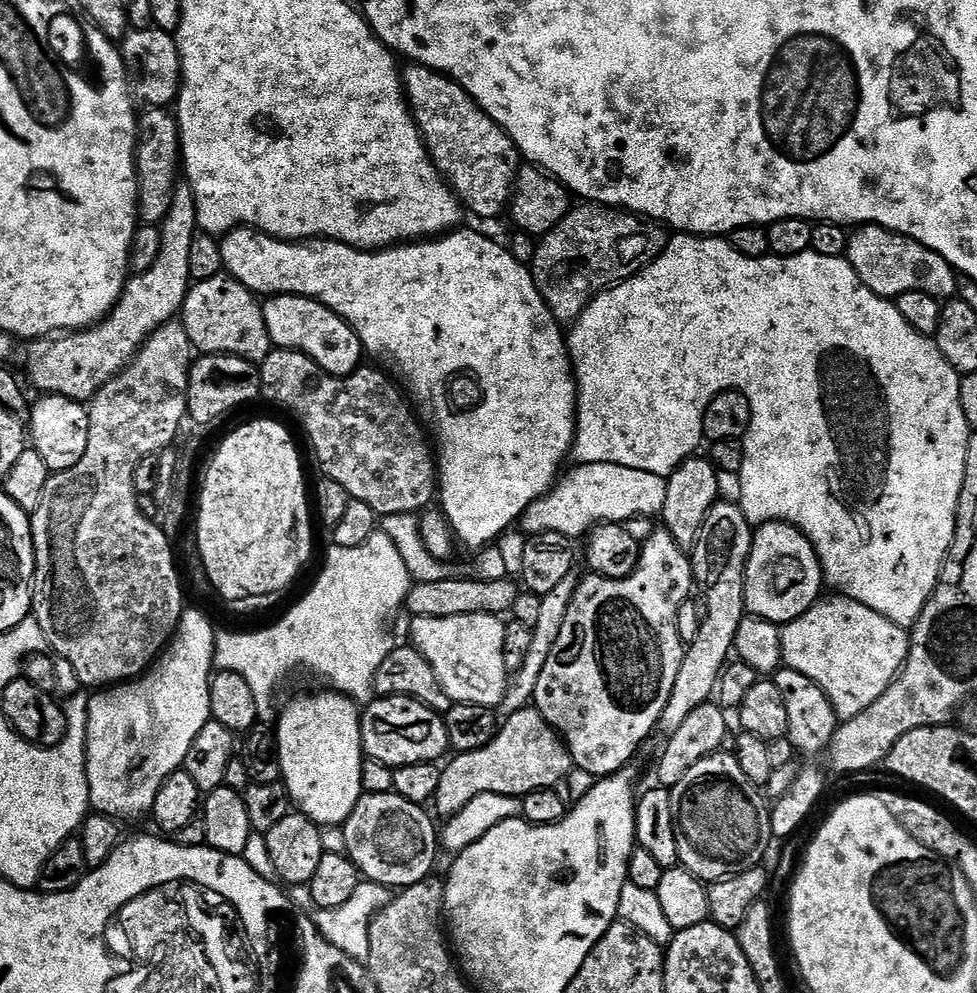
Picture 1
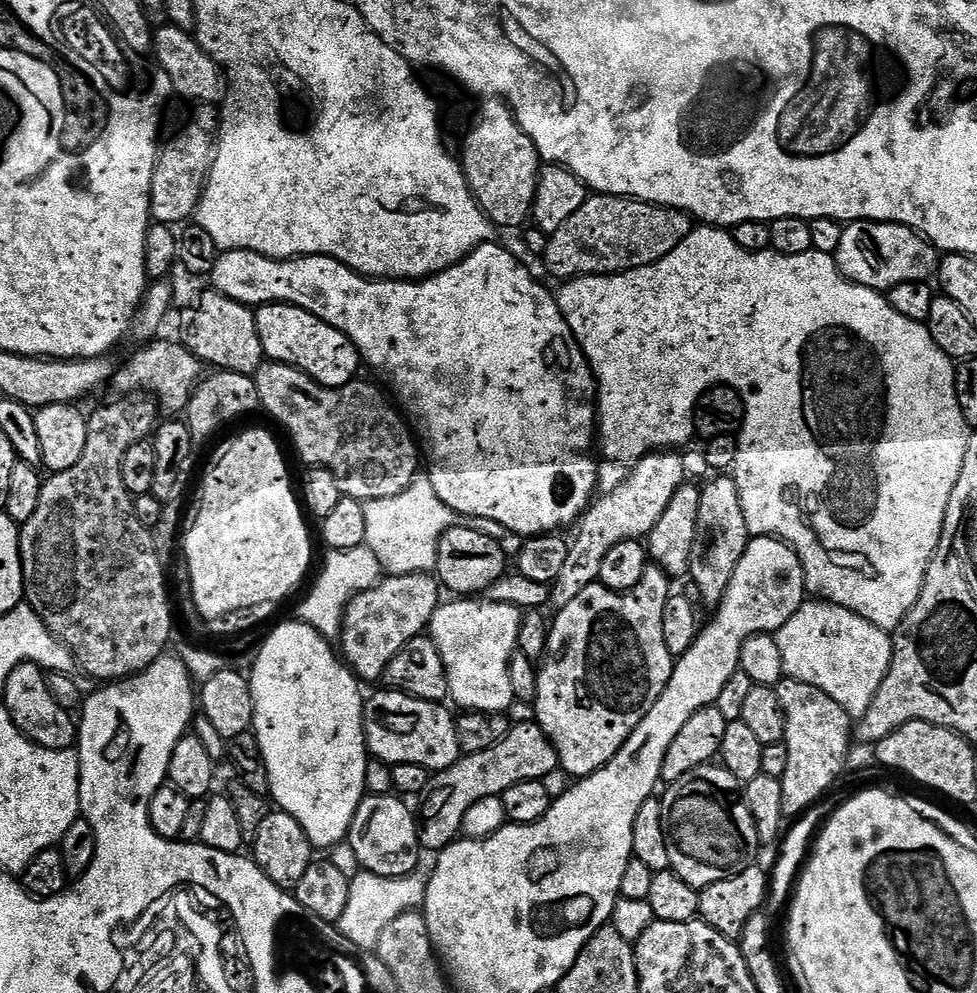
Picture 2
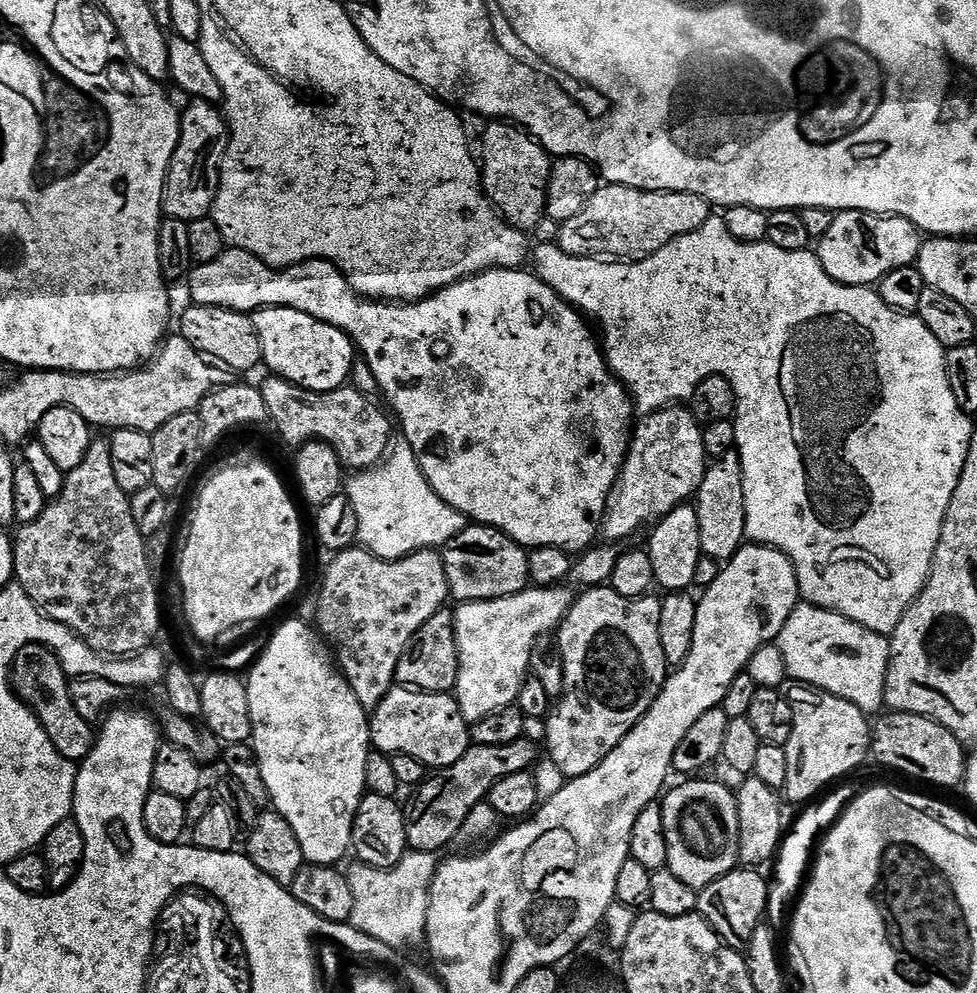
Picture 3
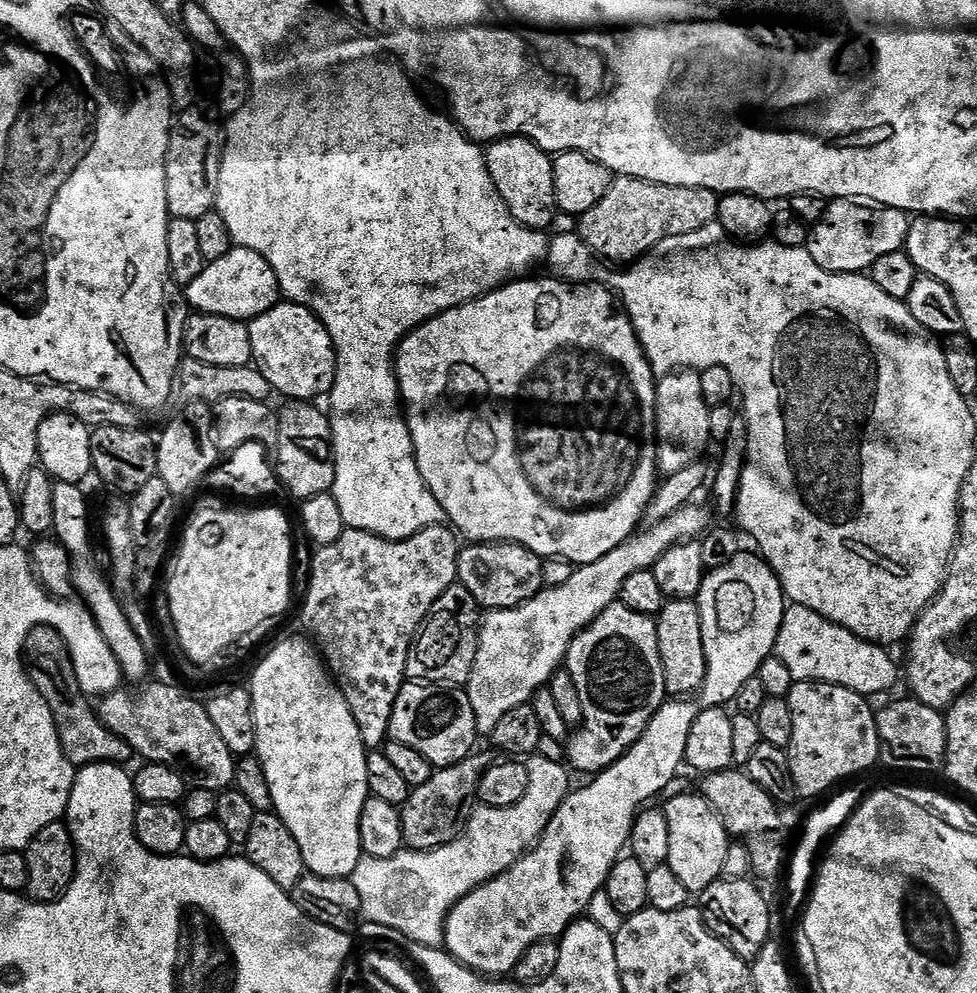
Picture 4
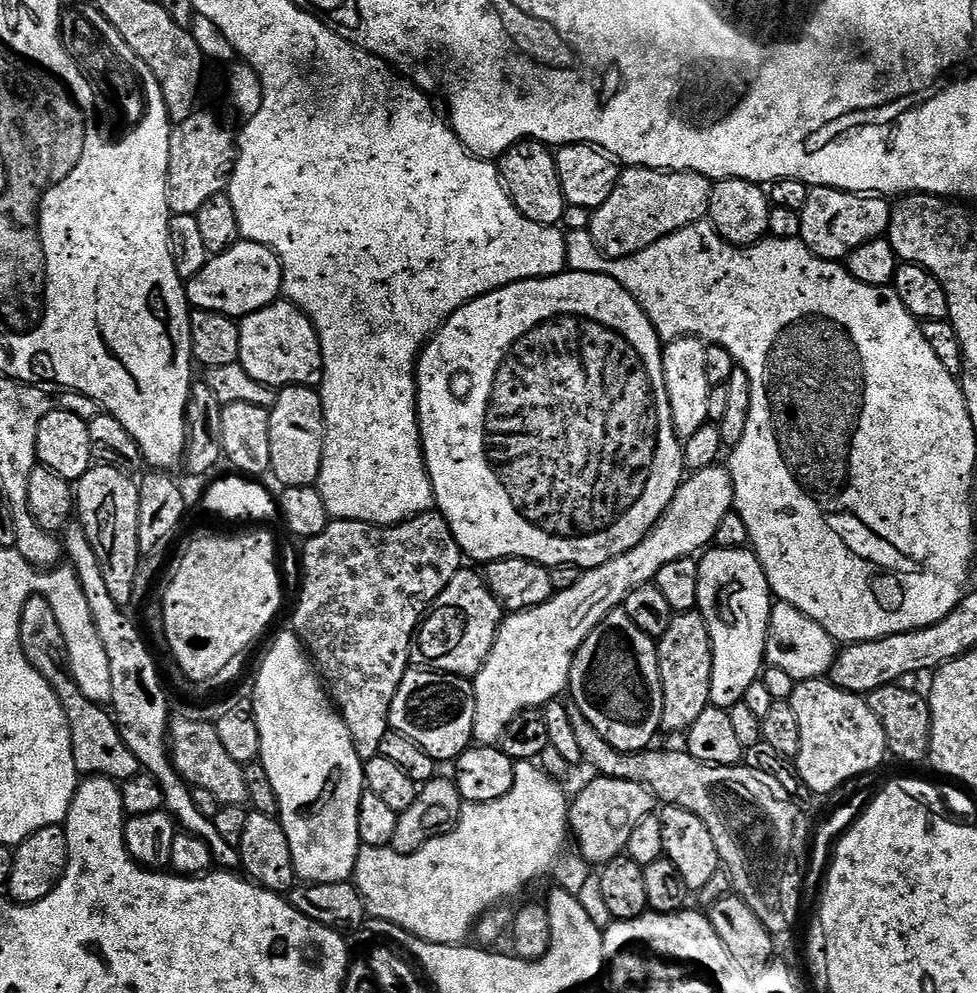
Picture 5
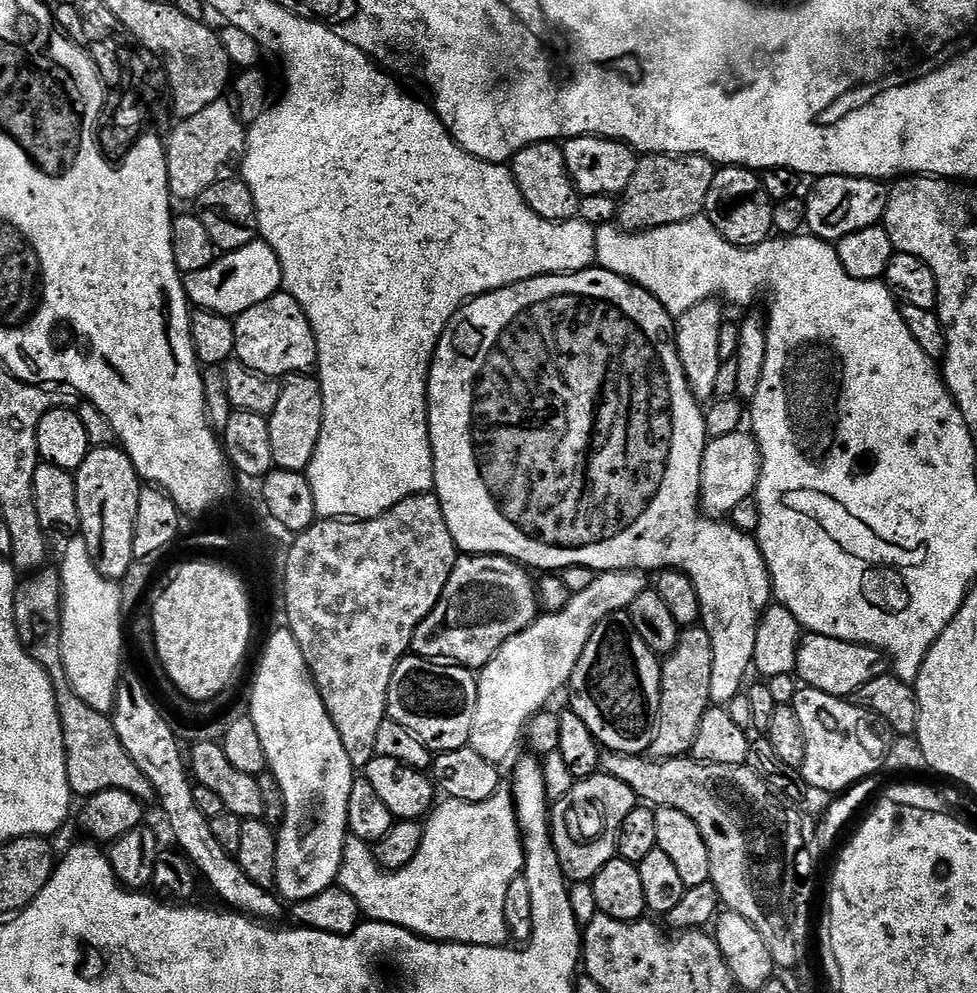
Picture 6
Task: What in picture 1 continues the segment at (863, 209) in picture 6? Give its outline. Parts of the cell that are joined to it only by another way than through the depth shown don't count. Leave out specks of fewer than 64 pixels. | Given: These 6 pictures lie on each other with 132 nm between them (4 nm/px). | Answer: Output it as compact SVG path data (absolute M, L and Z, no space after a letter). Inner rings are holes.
M865 224L849 235L846 258L865 286L885 298L895 298L907 292L921 292L930 294L938 301L947 302L958 292L958 273L950 266L950 262L946 262L946 258L922 246L922 242L891 232L879 224Z

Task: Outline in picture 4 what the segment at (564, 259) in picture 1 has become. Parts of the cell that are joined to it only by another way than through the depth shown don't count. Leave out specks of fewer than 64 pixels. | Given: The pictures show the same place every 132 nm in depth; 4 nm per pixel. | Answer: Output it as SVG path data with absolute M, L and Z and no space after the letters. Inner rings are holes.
M616 176L610 190L606 190L602 202L578 220L578 235L591 252L605 261L617 260L617 265L627 266L645 256L658 242L666 238L674 238L678 234L691 234L694 230L702 230L702 226L717 223L716 215L720 205L720 196L705 188L694 186L666 186L658 182L646 182L633 176Z

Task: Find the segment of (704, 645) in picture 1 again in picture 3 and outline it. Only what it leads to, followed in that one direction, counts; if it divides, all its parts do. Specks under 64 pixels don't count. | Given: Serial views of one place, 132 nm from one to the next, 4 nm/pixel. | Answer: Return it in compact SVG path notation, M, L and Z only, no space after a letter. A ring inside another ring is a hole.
M733 450L715 457L705 467L700 489L694 497L698 514L700 551L705 557L719 562L731 560L732 555L745 543L746 510L744 509L744 479L739 452Z

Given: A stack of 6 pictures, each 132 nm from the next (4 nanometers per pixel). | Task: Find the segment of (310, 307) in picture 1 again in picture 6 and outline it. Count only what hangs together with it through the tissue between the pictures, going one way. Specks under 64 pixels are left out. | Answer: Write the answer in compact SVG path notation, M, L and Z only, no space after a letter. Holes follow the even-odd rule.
M283 290L274 293L266 302L250 306L234 320L235 359L241 360L249 372L263 376L283 378L304 374L316 367L316 339L314 330L302 310L302 306Z

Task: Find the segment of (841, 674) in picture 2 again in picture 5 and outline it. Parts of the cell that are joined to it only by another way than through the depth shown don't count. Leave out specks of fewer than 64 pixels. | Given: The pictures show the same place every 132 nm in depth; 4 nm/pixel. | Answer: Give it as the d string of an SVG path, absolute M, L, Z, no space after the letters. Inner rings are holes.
M781 600L773 603L766 642L766 660L769 665L784 670L795 682L818 680L831 673L837 651L838 642L833 636L826 634L826 630L822 630L822 626L814 622L814 618L802 614L802 610Z

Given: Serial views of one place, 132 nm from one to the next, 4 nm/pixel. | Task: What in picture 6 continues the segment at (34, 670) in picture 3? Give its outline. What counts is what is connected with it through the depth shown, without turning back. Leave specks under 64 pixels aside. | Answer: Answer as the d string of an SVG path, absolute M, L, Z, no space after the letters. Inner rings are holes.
M45 566L19 581L14 602L16 633L30 658L46 670L52 680L56 695L56 709L60 715L60 725L64 735L64 757L68 785L77 797L87 798L102 790L126 790L134 798L145 802L153 799L154 793L150 778L138 770L134 758L126 754L111 719L98 710L91 709L74 692L74 686L67 677L62 658L62 614L63 586L60 573L55 567Z

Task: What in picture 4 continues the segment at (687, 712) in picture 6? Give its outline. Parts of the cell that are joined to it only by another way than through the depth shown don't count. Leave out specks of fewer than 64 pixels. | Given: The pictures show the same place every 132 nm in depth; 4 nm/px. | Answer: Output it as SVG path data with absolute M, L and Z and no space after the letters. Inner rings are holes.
M668 600L656 617L656 621L665 693L672 698L695 695L704 684L706 672L699 603L696 600Z

